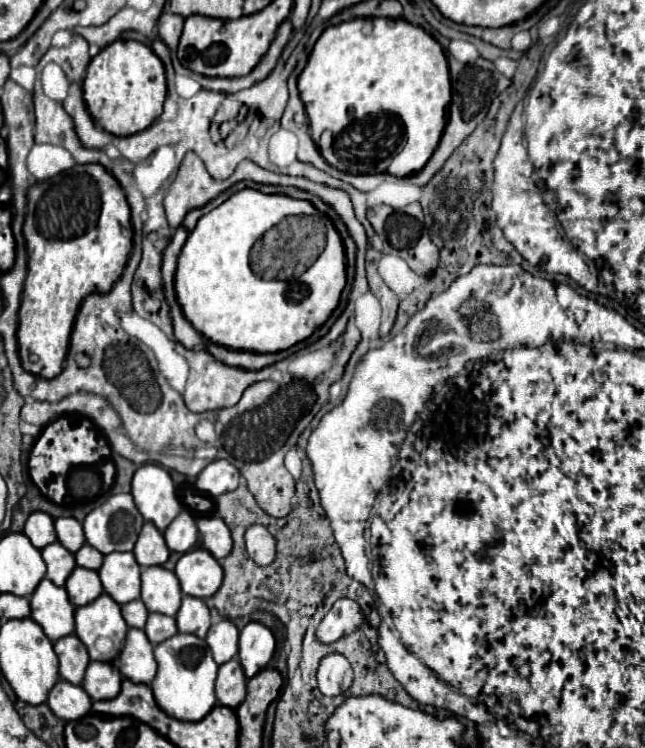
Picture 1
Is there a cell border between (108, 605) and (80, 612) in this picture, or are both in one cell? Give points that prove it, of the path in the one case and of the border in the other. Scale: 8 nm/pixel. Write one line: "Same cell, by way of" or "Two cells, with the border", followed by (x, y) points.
Same cell, by way of (96, 611)

